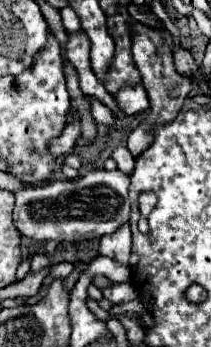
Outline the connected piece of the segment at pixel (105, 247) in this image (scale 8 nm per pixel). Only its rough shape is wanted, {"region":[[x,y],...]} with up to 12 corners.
{"region":[[130,225],[100,239],[100,255],[128,263]]}

